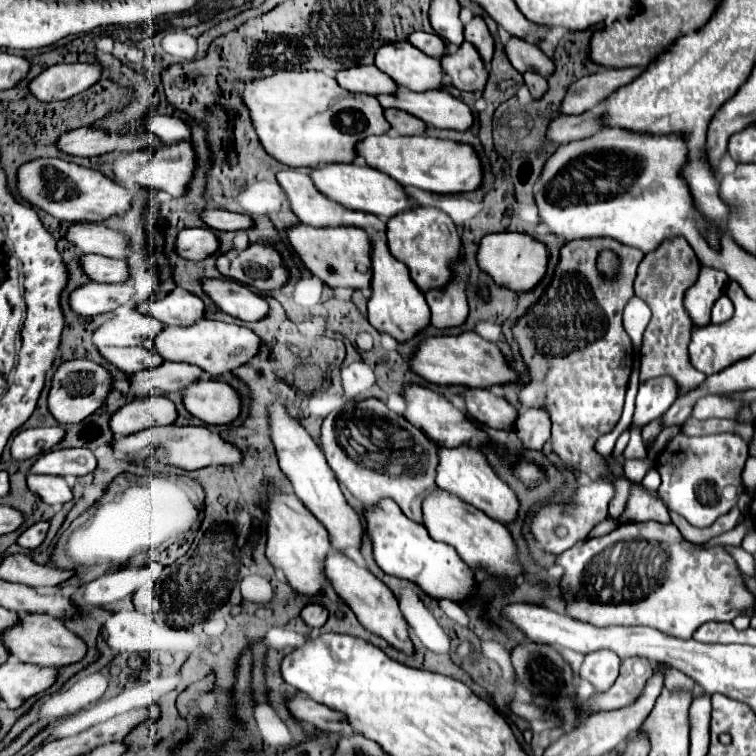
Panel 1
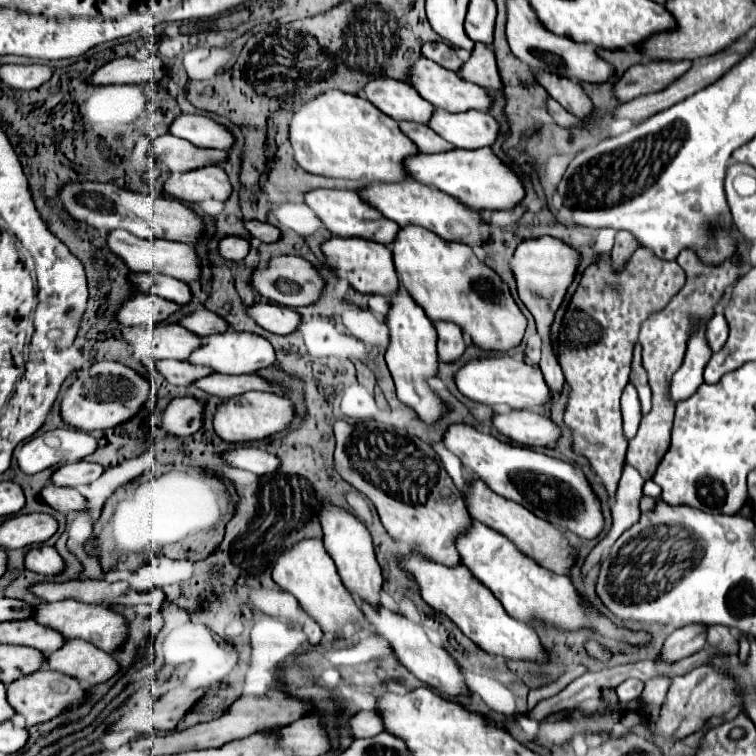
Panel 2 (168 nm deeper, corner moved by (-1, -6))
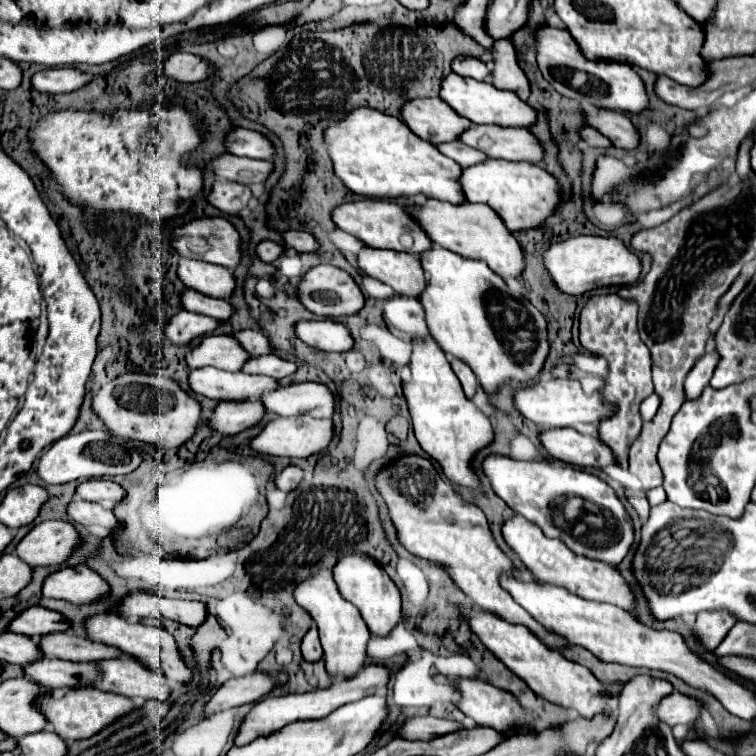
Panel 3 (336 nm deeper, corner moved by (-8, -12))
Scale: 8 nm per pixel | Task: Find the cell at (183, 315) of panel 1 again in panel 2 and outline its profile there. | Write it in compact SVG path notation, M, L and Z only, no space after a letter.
M207 308L195 310L193 314L181 318L179 324L185 326L187 330L191 330L191 332L197 334L197 336L209 336L209 334L215 334L215 332L225 332L225 330L229 328L227 322L225 322L221 316L213 314L213 312L207 310Z

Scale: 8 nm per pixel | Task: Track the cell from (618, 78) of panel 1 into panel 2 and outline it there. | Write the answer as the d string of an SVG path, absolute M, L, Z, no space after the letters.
M647 62L631 66L615 84L613 96L619 102L629 102L637 96L663 90L667 84L677 80L691 68L691 62Z

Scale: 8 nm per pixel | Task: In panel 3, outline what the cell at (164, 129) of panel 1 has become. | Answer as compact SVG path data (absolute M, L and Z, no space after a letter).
M246 128L232 130L232 134L226 136L226 146L236 156L260 158L260 160L272 160L274 158L272 142L256 130L246 130Z

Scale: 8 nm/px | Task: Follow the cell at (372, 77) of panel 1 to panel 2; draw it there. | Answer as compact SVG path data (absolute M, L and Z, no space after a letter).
M375 78L365 84L365 98L393 120L427 124L433 104L425 102L409 84L393 78Z

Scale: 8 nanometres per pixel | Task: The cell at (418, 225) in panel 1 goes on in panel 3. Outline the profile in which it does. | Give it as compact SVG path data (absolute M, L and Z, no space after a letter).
M436 246L422 254L422 268L426 272L428 286L420 294L420 302L426 310L430 336L446 356L464 360L472 368L472 372L476 372L476 378L486 394L496 394L500 384L504 384L506 380L532 382L542 372L546 356L550 352L546 338L546 318L530 302L512 296L508 284L498 274L494 274L488 264L452 254L450 250Z

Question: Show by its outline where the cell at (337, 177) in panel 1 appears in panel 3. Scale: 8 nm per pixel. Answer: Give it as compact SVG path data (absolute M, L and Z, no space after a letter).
M428 200L422 208L418 208L418 212L410 212L410 214L426 230L426 234L430 236L430 240L434 244L438 244L450 252L456 252L464 258L486 262L492 268L492 272L496 272L504 280L518 278L526 268L524 252L522 252L518 240L504 226L500 216L496 216L496 212L492 208L488 208L488 204L464 202L464 204L456 206L450 202Z

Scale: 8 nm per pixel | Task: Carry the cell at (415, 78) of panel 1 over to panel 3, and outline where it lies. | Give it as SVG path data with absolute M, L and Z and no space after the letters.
M450 74L442 82L440 98L448 102L460 116L472 120L474 124L496 124L496 126L520 126L520 128L532 128L536 124L538 112L516 98L514 92L508 90L498 90L490 82L480 82L474 78L464 78L460 74Z

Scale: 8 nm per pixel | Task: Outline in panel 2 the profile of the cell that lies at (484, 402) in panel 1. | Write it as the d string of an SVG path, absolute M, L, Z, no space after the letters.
M529 410L493 414L491 422L499 430L499 434L525 446L547 446L549 442L555 442L561 434L561 430L551 422L551 418Z

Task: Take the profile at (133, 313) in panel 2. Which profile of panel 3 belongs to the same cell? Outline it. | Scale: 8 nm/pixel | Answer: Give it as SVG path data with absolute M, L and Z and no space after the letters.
M182 310L182 312L172 316L172 320L168 322L164 332L166 332L168 340L172 340L174 344L188 346L192 340L212 334L218 326L220 326L220 322L210 318L210 316L202 316L202 314Z

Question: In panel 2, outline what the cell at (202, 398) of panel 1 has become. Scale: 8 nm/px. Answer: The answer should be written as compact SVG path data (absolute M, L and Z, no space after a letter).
M245 392L237 398L223 400L217 404L213 414L213 428L219 438L225 442L247 442L247 440L263 440L279 430L285 430L293 418L293 404L287 398L269 392Z

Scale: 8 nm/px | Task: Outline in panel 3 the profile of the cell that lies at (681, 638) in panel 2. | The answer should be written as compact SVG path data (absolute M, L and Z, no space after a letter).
M700 612L694 624L694 632L708 650L714 650L734 624L736 616L732 616L732 612Z

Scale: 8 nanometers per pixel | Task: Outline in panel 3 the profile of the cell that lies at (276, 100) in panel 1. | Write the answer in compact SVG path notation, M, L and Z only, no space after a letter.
M358 108L344 120L330 122L324 140L336 176L340 176L354 194L368 198L400 198L422 192L428 198L452 204L464 202L464 192L460 192L460 184L456 184L462 166L444 156L434 144L420 140L400 118L386 116L372 108Z

